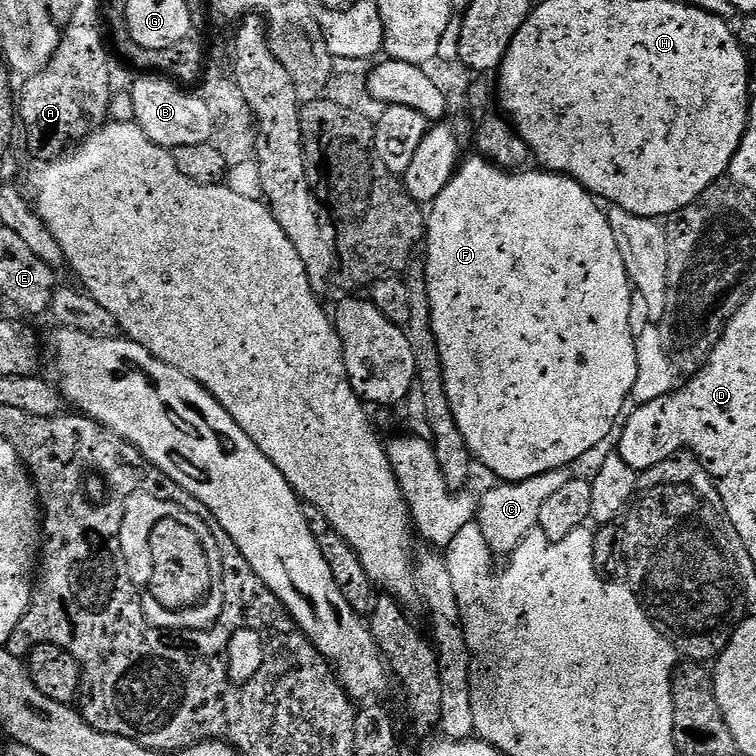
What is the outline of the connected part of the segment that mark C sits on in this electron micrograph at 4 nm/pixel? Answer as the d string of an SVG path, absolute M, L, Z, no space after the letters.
M619 420L611 427L611 433L602 438L593 449L586 450L586 453L582 454L580 459L564 464L558 470L524 479L520 483L497 483L488 493L484 494L478 508L476 523L482 530L483 538L493 555L511 555L529 533L537 529L540 510L546 500L551 498L565 484L580 479L593 481L600 473L606 459L619 449L624 429L623 421Z

